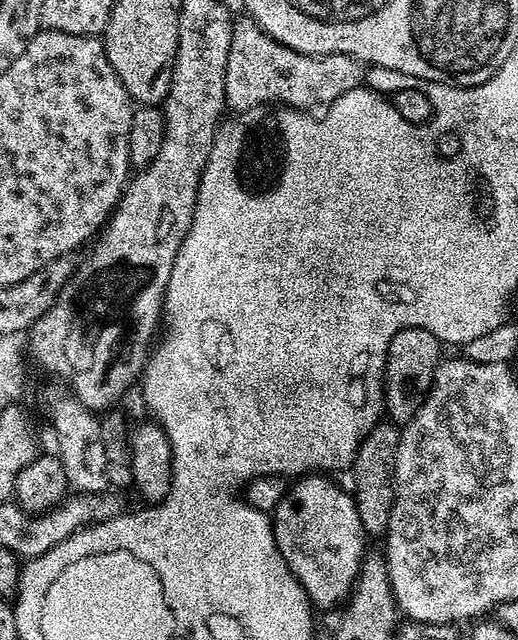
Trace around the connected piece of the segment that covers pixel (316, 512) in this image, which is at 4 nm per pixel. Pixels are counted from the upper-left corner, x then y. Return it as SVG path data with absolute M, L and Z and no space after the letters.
M325 473L298 478L271 512L279 553L317 609L348 600L361 571L361 560L367 554L367 536L361 527L357 502L346 488L336 487L329 479Z

